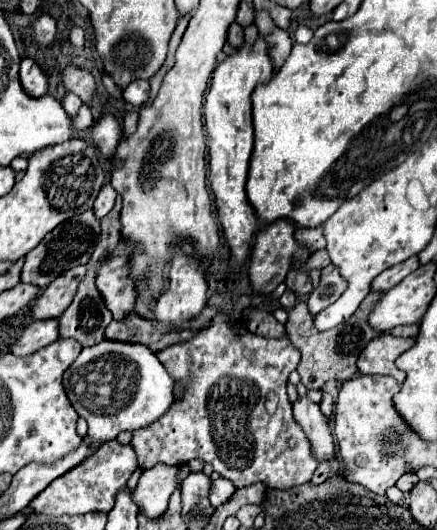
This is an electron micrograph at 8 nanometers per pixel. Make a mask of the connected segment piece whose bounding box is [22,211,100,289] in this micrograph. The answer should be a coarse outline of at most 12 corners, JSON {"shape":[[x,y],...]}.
{"shape":[[92,211],[64,221],[26,255],[22,283],[44,289],[86,265],[100,237]]}

